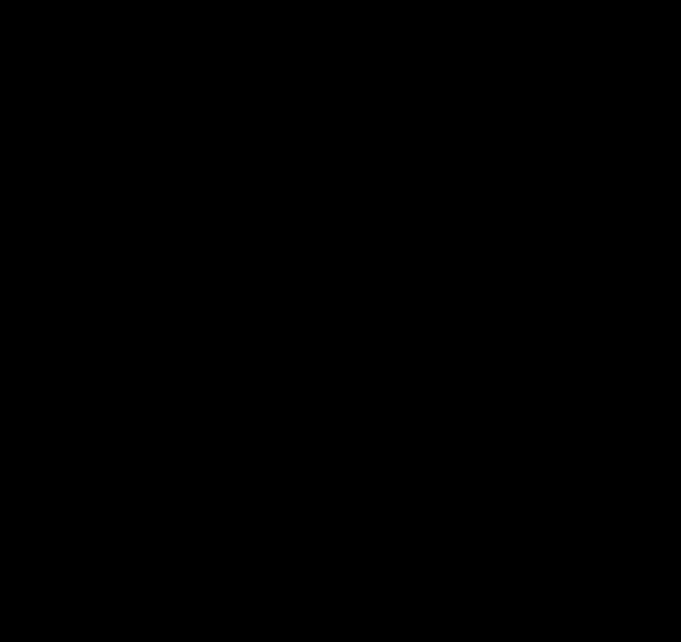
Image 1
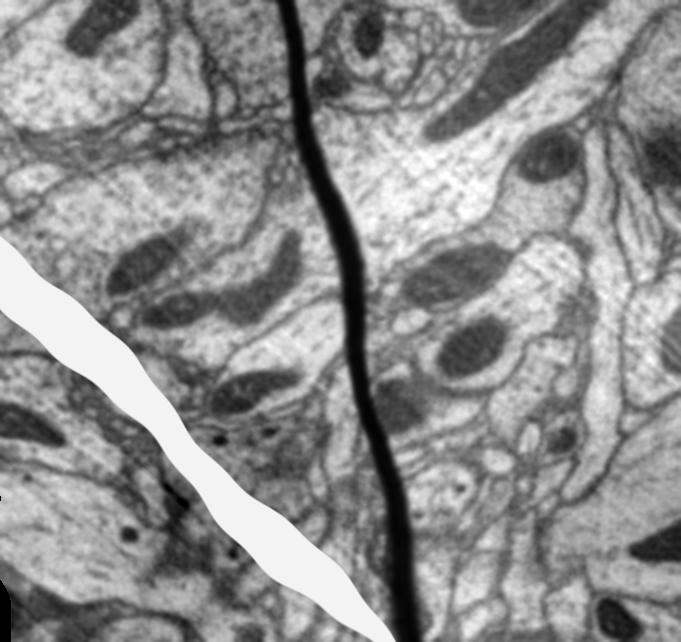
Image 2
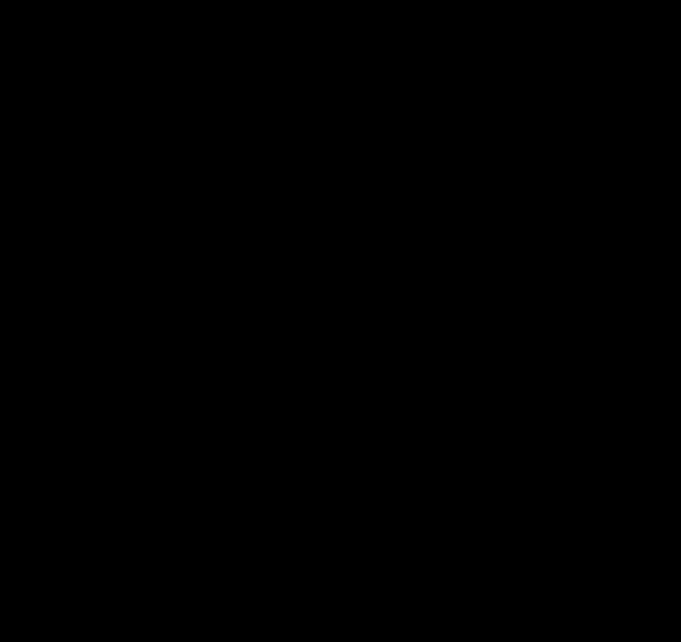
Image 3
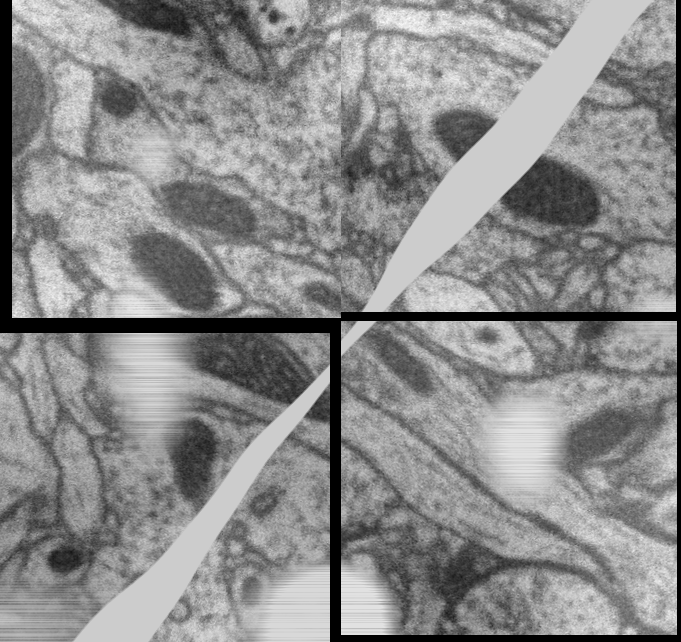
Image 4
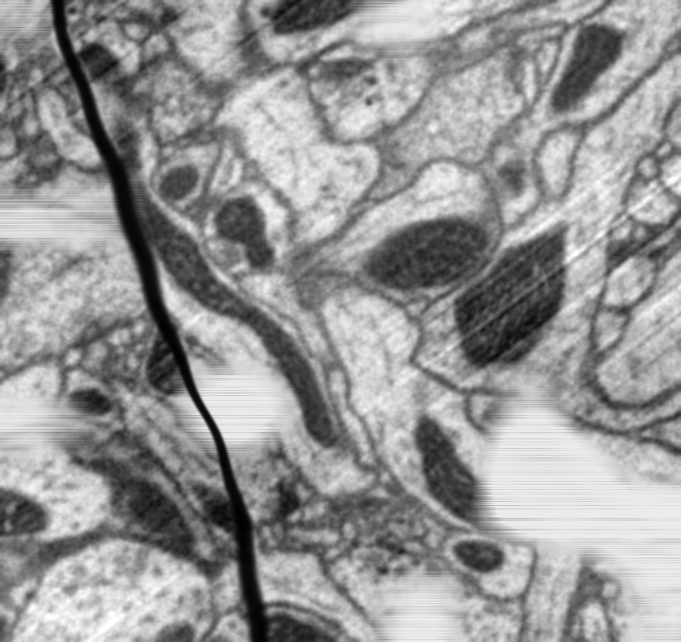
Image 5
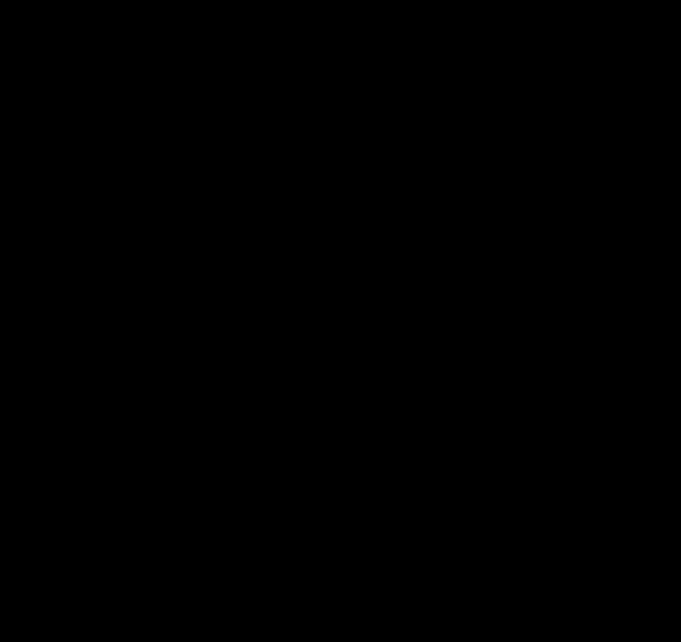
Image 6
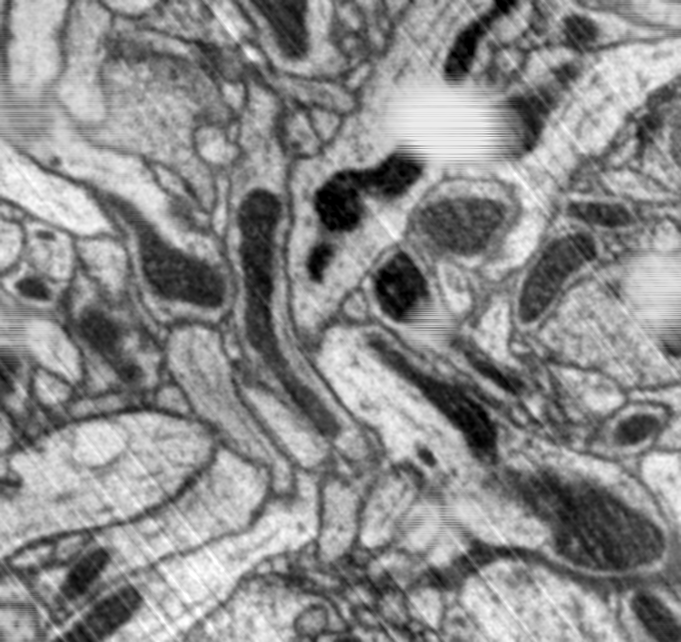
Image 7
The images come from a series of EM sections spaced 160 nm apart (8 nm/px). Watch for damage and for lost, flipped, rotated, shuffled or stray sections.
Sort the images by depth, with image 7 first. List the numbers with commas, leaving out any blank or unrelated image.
7, 5, 4, 2

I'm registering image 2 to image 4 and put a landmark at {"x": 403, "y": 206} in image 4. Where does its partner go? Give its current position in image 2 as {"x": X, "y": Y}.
{"x": 276, "y": 294}

